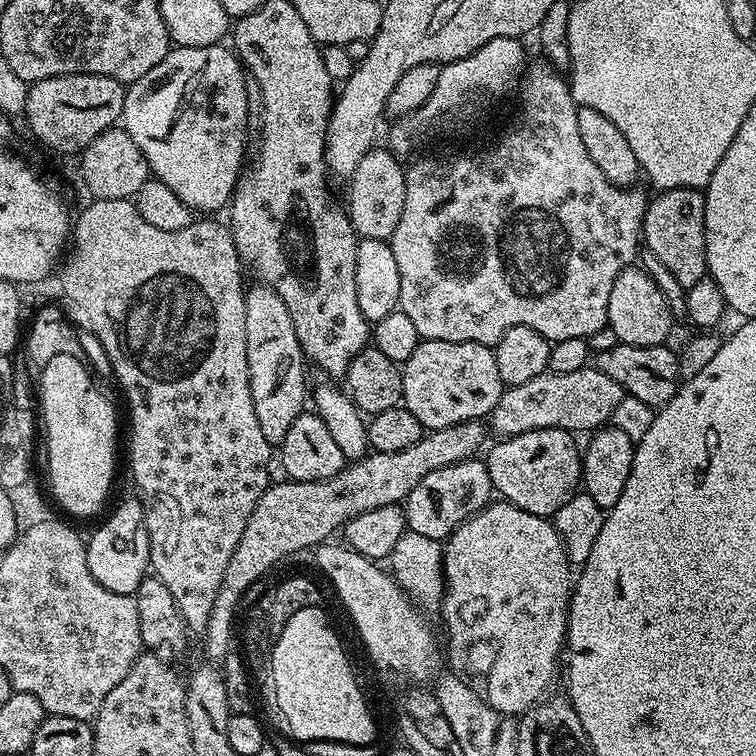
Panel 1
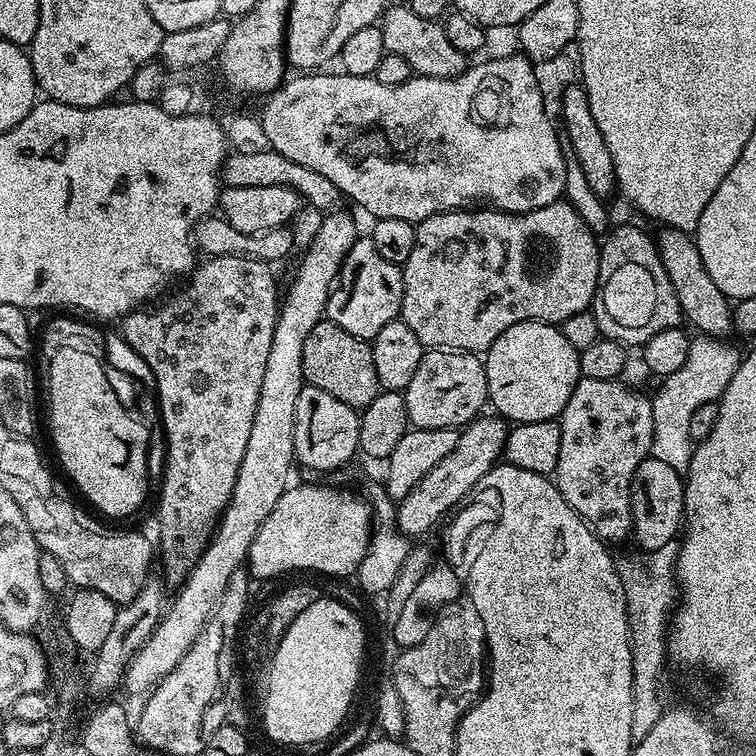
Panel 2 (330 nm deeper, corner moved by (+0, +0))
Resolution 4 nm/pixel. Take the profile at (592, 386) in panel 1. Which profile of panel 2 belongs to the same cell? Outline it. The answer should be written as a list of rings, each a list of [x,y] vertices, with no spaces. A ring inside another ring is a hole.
[[[481,414],[470,424],[463,425],[458,442],[404,500],[399,501],[396,508],[396,524],[400,531],[409,538],[424,538],[424,535],[435,526],[439,520],[443,521],[468,494],[472,487],[491,468],[495,468],[504,455],[504,443],[508,440],[509,425],[499,415]]]

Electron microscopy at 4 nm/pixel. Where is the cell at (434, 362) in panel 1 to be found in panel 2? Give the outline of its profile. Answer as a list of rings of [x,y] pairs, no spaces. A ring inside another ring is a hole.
[[[428,350],[422,362],[418,362],[418,371],[410,378],[410,386],[405,388],[404,401],[408,407],[408,423],[412,428],[455,428],[472,423],[481,415],[483,404],[489,403],[486,386],[484,361],[479,355],[459,350]]]

